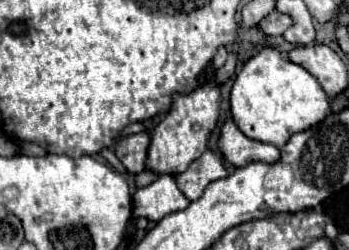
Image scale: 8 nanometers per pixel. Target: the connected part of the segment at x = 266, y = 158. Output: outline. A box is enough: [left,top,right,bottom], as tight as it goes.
[220,122,280,166]

